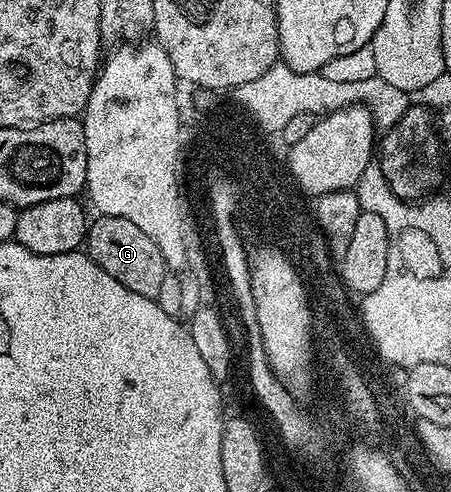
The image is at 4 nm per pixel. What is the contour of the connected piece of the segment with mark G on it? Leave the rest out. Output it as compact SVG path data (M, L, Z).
M99 215L98 218L88 226L85 240L86 254L113 281L121 281L125 289L133 289L133 293L141 293L141 297L154 299L161 289L161 281L169 274L167 262L161 257L161 249L151 238L146 235L138 225L133 225L133 221L125 221L125 217L109 217Z

